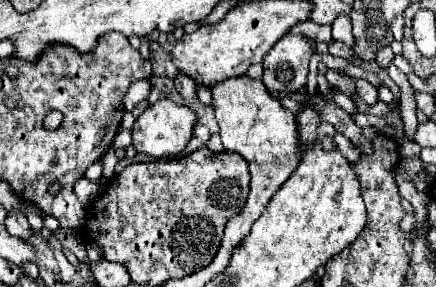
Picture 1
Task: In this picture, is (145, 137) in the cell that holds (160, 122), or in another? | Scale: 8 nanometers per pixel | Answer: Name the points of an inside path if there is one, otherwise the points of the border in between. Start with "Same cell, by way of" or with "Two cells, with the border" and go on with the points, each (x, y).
Same cell, by way of (153, 131)

